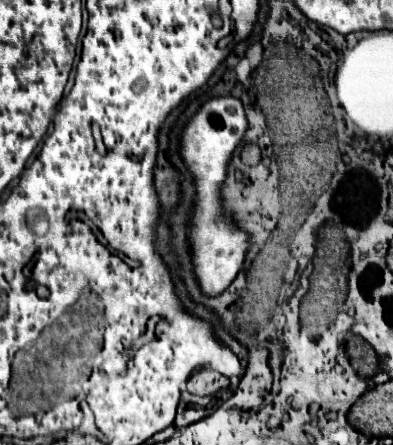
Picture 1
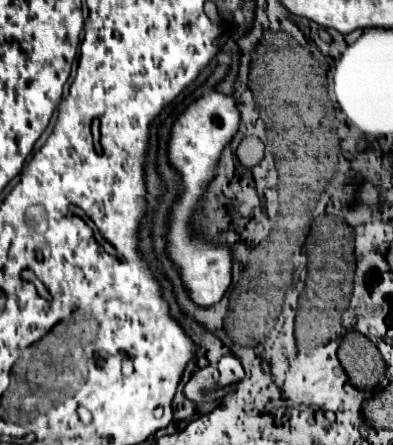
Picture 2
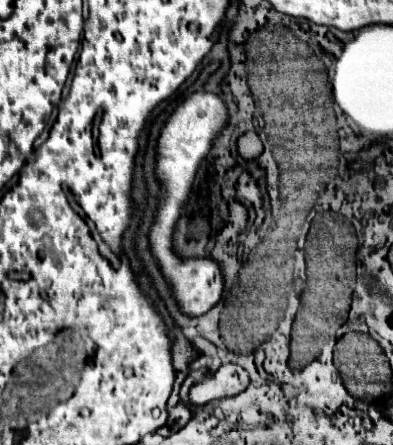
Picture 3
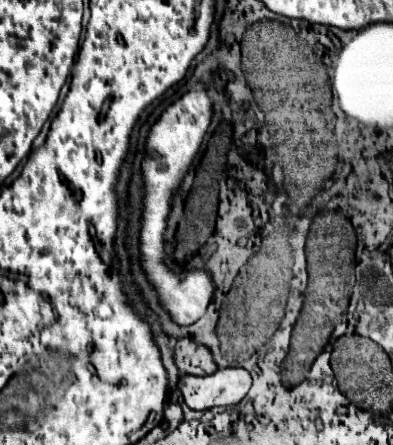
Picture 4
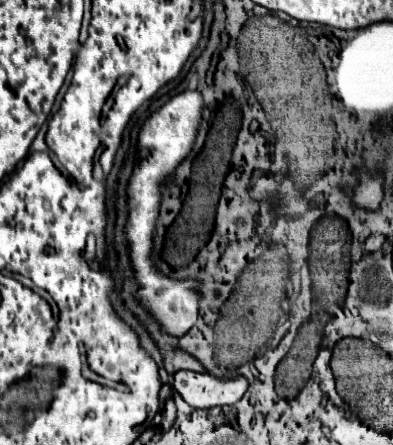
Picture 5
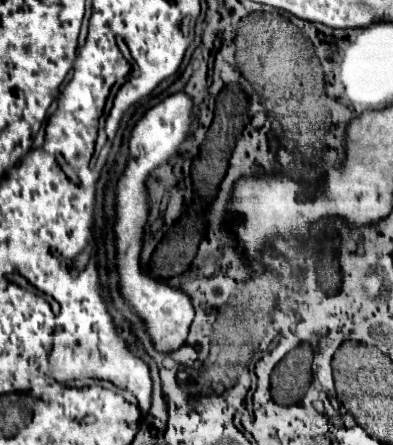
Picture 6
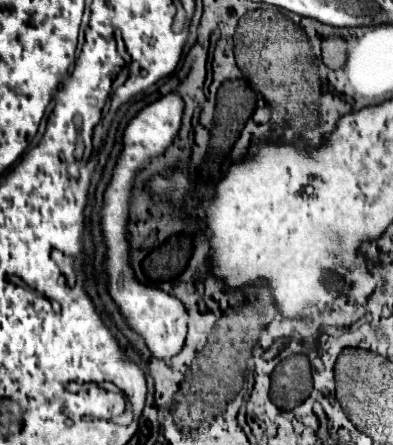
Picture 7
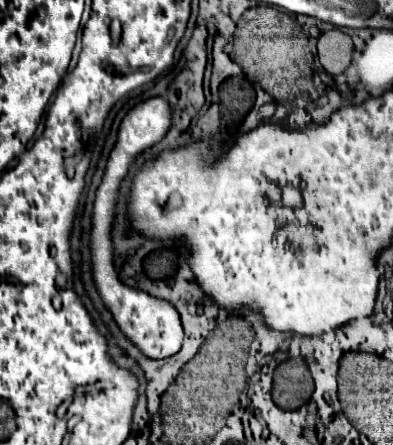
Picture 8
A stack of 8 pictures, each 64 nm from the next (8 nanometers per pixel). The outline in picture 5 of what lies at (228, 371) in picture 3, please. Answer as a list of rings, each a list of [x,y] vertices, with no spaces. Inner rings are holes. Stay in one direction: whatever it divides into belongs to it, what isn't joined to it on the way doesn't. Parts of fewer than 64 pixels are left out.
[[[180,370],[174,374],[174,390],[192,408],[210,408],[217,405],[236,404],[247,391],[249,383],[243,376],[226,379],[228,376],[196,374]]]

